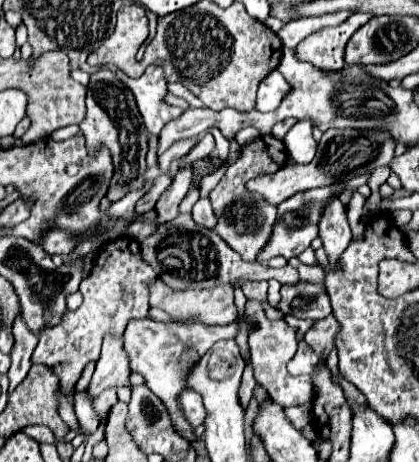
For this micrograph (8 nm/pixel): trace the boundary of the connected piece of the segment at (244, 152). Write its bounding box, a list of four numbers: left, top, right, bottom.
[210,136,286,262]

